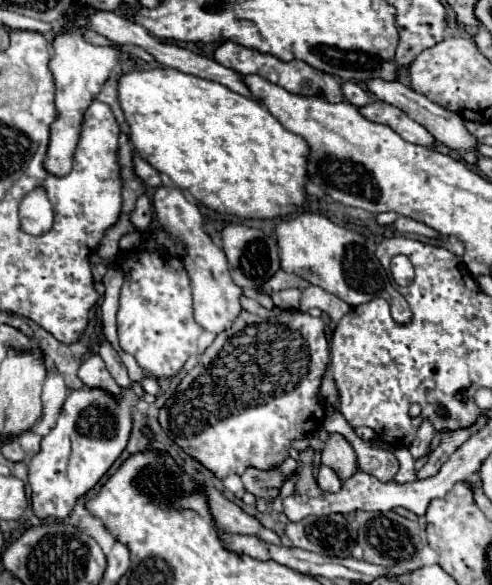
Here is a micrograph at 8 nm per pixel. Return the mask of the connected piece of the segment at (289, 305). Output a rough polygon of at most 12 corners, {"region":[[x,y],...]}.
{"region":[[284,289],[268,293],[276,307],[298,309],[300,291]]}

